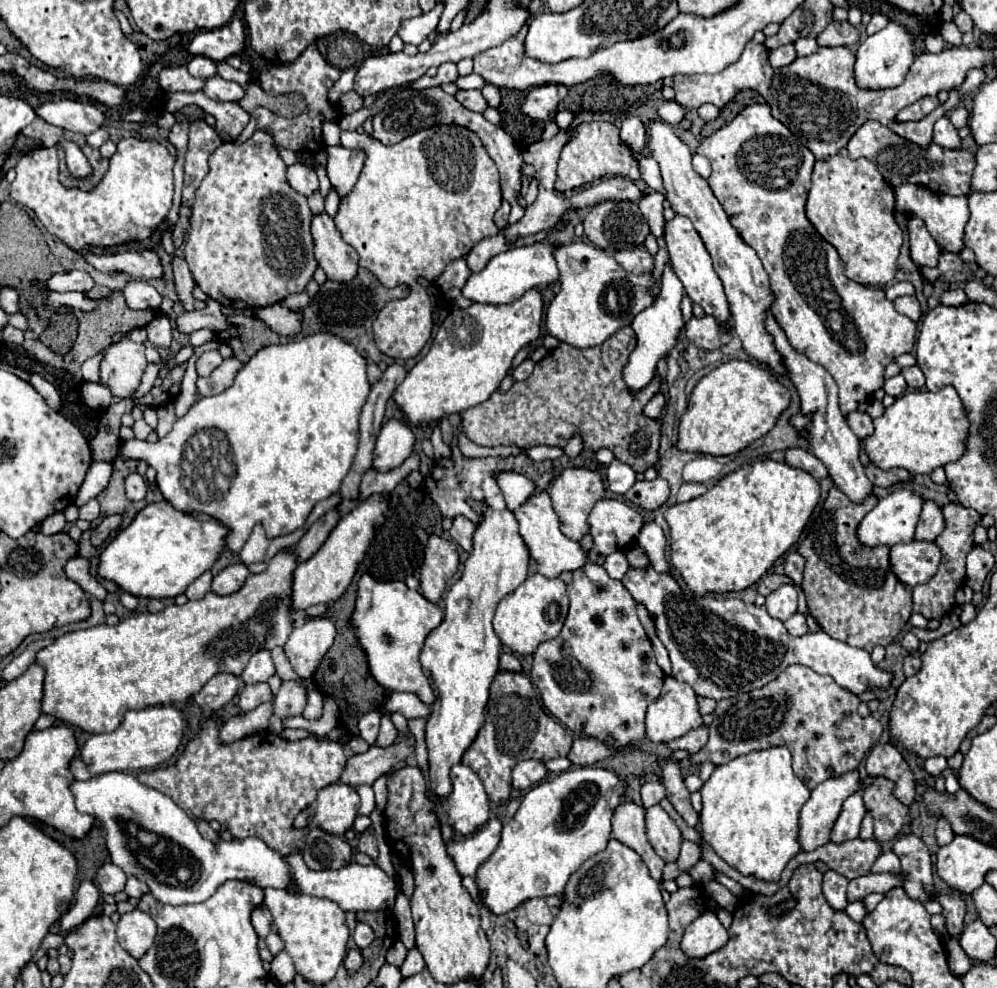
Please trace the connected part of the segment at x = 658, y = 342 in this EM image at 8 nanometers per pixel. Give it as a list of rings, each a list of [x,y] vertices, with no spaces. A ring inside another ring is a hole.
[[[667,264],[665,272],[663,272],[661,292],[657,294],[655,302],[649,308],[645,308],[643,312],[639,312],[631,322],[631,328],[637,334],[637,348],[629,356],[629,364],[623,370],[623,378],[629,386],[629,390],[637,392],[637,390],[645,388],[655,376],[655,368],[657,368],[659,360],[663,360],[665,354],[669,354],[669,350],[673,348],[673,342],[677,340],[677,334],[683,328],[683,318],[681,318],[681,308],[679,308],[683,292],[685,290],[683,290],[681,280],[673,274],[673,268]]]

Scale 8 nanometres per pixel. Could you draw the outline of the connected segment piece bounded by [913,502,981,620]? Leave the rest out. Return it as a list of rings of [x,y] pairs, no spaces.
[[[949,502],[947,506],[943,506],[943,518],[945,518],[945,530],[935,540],[935,544],[939,546],[941,556],[945,556],[945,558],[939,564],[937,574],[927,584],[913,588],[913,612],[923,614],[927,620],[931,620],[931,618],[941,620],[955,606],[955,592],[965,582],[965,558],[967,558],[969,550],[973,548],[973,530],[975,530],[977,522],[981,520],[981,514],[973,508],[965,508],[961,504]]]

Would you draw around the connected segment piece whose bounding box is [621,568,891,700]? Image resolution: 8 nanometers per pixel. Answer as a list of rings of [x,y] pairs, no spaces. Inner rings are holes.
[[[629,568],[629,572],[623,576],[621,582],[633,594],[635,602],[645,604],[645,608],[653,614],[657,636],[669,650],[669,658],[673,664],[673,678],[687,682],[699,696],[723,700],[723,698],[731,698],[739,692],[751,692],[751,690],[761,688],[767,682],[775,680],[791,664],[803,664],[803,666],[813,668],[819,674],[829,674],[829,676],[833,676],[833,680],[839,686],[843,686],[845,690],[849,690],[853,694],[861,694],[873,686],[887,688],[887,684],[891,680],[889,672],[883,672],[873,664],[869,652],[857,650],[845,642],[839,642],[839,640],[831,638],[829,634],[825,634],[823,630],[809,632],[805,636],[795,638],[787,632],[783,622],[771,618],[763,606],[747,604],[739,598],[685,594],[679,588],[679,584],[673,580],[671,574],[657,574],[653,568],[647,568],[647,570]]]

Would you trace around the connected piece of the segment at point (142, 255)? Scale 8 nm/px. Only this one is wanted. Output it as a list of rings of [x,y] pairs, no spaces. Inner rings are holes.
[[[145,250],[145,252],[119,252],[119,254],[103,254],[103,256],[95,256],[95,254],[85,254],[85,260],[95,266],[101,272],[107,274],[115,274],[115,272],[123,272],[129,274],[131,278],[163,278],[163,266],[159,256],[153,250]]]

